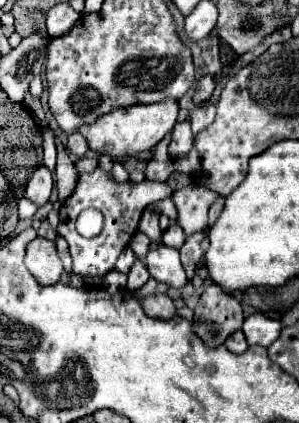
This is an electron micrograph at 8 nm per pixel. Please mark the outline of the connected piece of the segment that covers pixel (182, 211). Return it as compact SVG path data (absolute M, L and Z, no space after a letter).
M185 186L175 190L171 200L177 208L177 224L183 228L185 236L207 230L207 210L215 198L215 192L199 186Z

